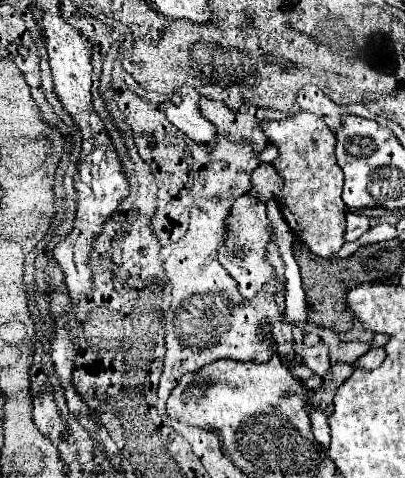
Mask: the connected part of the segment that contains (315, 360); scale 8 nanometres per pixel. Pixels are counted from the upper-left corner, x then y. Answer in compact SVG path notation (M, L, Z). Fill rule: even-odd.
M296 344L296 354L302 358L302 364L308 366L314 374L324 377L330 372L330 350L328 346L304 346Z

